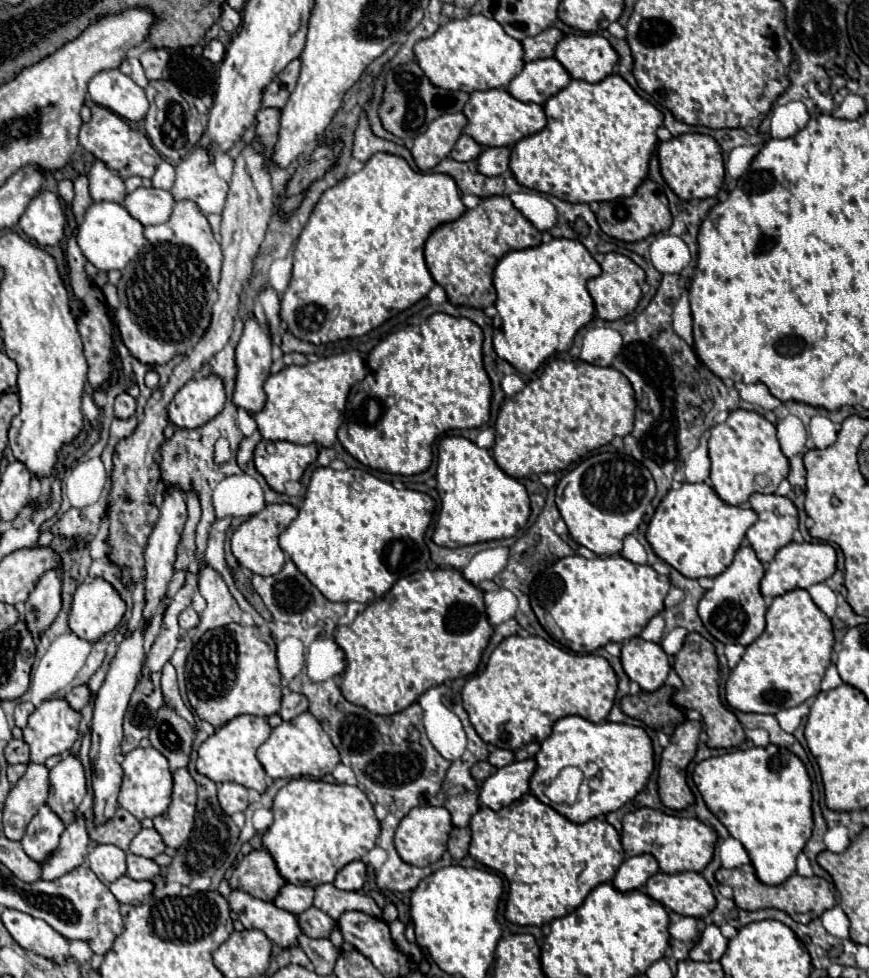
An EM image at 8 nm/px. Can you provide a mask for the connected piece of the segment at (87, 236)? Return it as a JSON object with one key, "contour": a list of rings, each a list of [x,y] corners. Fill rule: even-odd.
{"contour":[[[93,202],[83,214],[83,222],[77,226],[77,244],[83,256],[101,272],[123,270],[139,254],[145,242],[143,224],[131,218],[117,202]]]}

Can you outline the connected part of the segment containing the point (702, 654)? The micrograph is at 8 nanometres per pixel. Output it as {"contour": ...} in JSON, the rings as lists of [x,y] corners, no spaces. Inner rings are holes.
{"contour":[[[689,632],[683,648],[673,658],[673,668],[683,682],[683,688],[673,694],[671,702],[679,708],[697,710],[701,714],[705,732],[709,736],[707,746],[709,748],[735,748],[735,746],[739,746],[745,740],[745,732],[743,732],[741,724],[737,722],[735,714],[729,712],[719,698],[719,682],[717,682],[719,668],[717,668],[717,656],[715,656],[713,644],[709,640],[705,640],[701,634]]]}

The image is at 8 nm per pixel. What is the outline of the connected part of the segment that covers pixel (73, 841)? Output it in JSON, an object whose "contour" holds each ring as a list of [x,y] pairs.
{"contour":[[[77,818],[73,824],[65,828],[61,834],[59,848],[47,856],[41,864],[41,880],[55,880],[73,868],[81,866],[89,854],[89,836],[85,830],[85,822]]]}

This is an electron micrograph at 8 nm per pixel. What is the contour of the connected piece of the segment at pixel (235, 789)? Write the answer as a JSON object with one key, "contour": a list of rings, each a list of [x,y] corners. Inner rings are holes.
{"contour":[[[225,782],[219,784],[219,806],[223,808],[225,814],[235,814],[235,812],[243,812],[247,808],[247,788],[235,782]]]}

